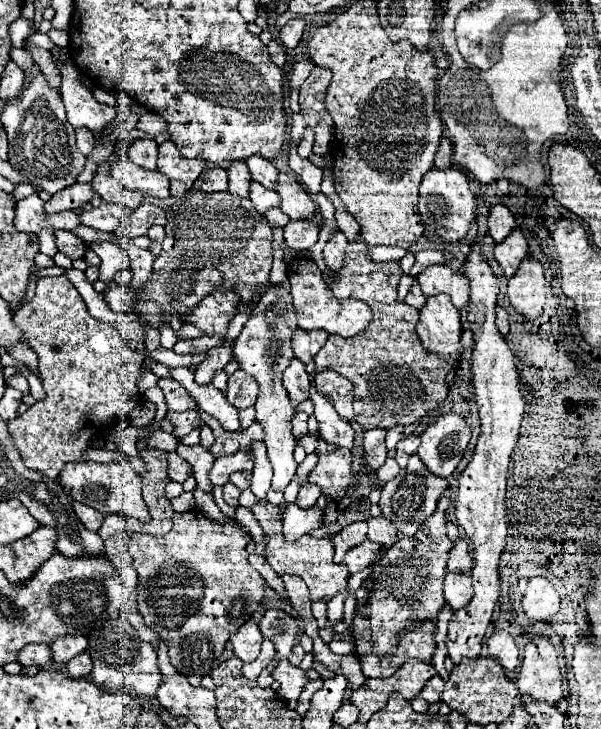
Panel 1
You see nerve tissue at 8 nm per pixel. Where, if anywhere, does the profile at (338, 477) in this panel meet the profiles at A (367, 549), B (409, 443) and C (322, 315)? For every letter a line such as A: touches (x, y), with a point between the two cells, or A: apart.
A: apart
B: apart
C: apart

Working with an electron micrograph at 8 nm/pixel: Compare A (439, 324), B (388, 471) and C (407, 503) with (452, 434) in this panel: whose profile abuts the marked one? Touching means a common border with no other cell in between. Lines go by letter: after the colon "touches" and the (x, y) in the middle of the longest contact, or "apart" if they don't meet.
A: apart
B: apart
C: touches (428, 468)

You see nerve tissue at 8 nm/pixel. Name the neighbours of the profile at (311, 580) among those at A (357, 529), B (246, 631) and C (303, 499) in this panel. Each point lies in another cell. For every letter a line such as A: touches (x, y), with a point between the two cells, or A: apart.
A: touches (334, 553)
B: apart
C: apart

